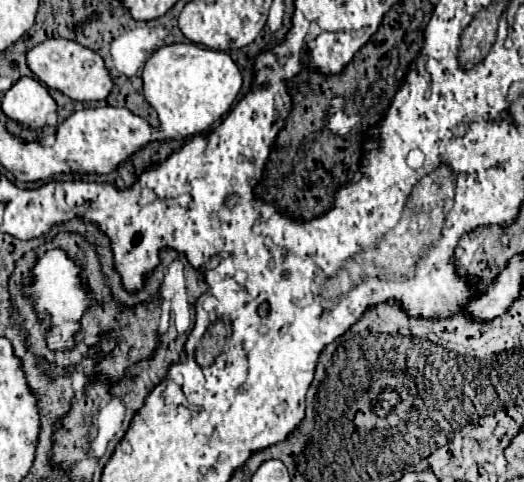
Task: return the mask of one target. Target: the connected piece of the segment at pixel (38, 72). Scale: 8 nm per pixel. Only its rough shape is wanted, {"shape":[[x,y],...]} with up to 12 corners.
{"shape":[[65,38],[29,50],[33,76],[81,102],[113,86],[101,56]]}

